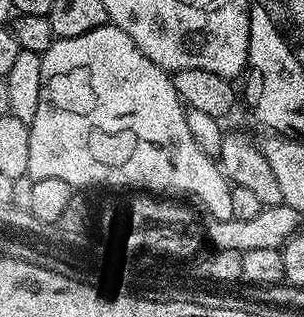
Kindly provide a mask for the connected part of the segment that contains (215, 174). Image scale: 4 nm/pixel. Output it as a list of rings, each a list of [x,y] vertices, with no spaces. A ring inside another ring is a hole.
[[[106,23],[103,30],[87,30],[87,34],[79,34],[79,38],[57,38],[53,45],[46,52],[41,53],[41,65],[43,66],[43,82],[39,90],[39,110],[35,110],[29,133],[31,134],[31,155],[27,157],[29,176],[33,180],[43,178],[60,178],[67,182],[74,190],[88,190],[87,188],[109,188],[105,190],[132,190],[152,187],[173,187],[176,191],[181,191],[185,197],[196,197],[198,203],[207,206],[210,216],[219,218],[219,222],[227,222],[234,219],[231,210],[231,194],[233,188],[225,173],[221,170],[221,165],[214,157],[208,156],[199,144],[191,136],[191,129],[187,124],[186,107],[182,104],[179,94],[173,85],[173,77],[164,68],[151,62],[123,30],[119,30],[114,24]]]

